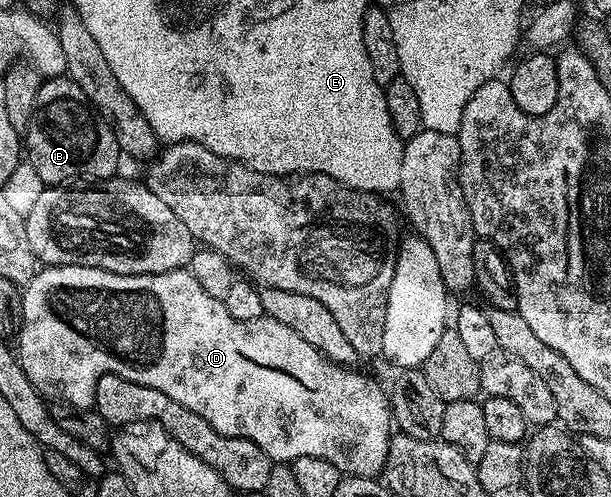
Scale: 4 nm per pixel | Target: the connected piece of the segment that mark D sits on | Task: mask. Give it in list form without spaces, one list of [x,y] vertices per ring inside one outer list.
[[[52,265],[43,267],[36,272],[35,278],[27,284],[22,290],[23,294],[23,321],[19,325],[19,335],[17,338],[17,356],[21,367],[25,371],[25,375],[29,375],[29,383],[33,383],[33,387],[37,387],[37,391],[43,394],[44,398],[54,399],[55,401],[64,401],[73,407],[81,407],[82,409],[90,409],[95,404],[95,388],[97,387],[97,379],[101,379],[101,375],[112,373],[121,379],[129,379],[133,383],[141,383],[145,387],[153,387],[157,391],[161,391],[165,395],[169,395],[169,399],[173,399],[177,403],[181,403],[181,407],[189,407],[189,411],[193,411],[197,415],[201,415],[201,419],[205,419],[205,423],[209,423],[209,427],[213,427],[213,431],[221,431],[221,435],[229,435],[230,437],[244,437],[253,443],[257,443],[257,447],[261,447],[261,451],[265,451],[265,455],[271,458],[275,463],[290,463],[304,457],[305,455],[313,455],[317,459],[325,459],[329,463],[333,463],[333,467],[337,467],[340,474],[350,475],[352,477],[373,477],[378,478],[383,472],[387,456],[389,455],[389,443],[393,436],[393,418],[391,416],[391,403],[388,394],[378,383],[367,375],[361,375],[354,368],[344,367],[342,365],[334,365],[327,357],[322,357],[316,349],[309,347],[309,343],[305,343],[305,339],[301,339],[301,335],[297,335],[297,331],[293,331],[293,327],[285,327],[285,323],[277,323],[272,317],[262,316],[252,321],[238,321],[233,319],[233,315],[229,315],[229,311],[225,311],[222,301],[213,299],[213,295],[209,295],[209,291],[201,288],[201,283],[197,283],[197,279],[193,279],[193,275],[187,269],[178,269],[177,271],[165,271],[164,273],[154,273],[153,275],[117,275],[110,273],[104,269],[94,269],[93,267],[85,267],[84,265]]]

